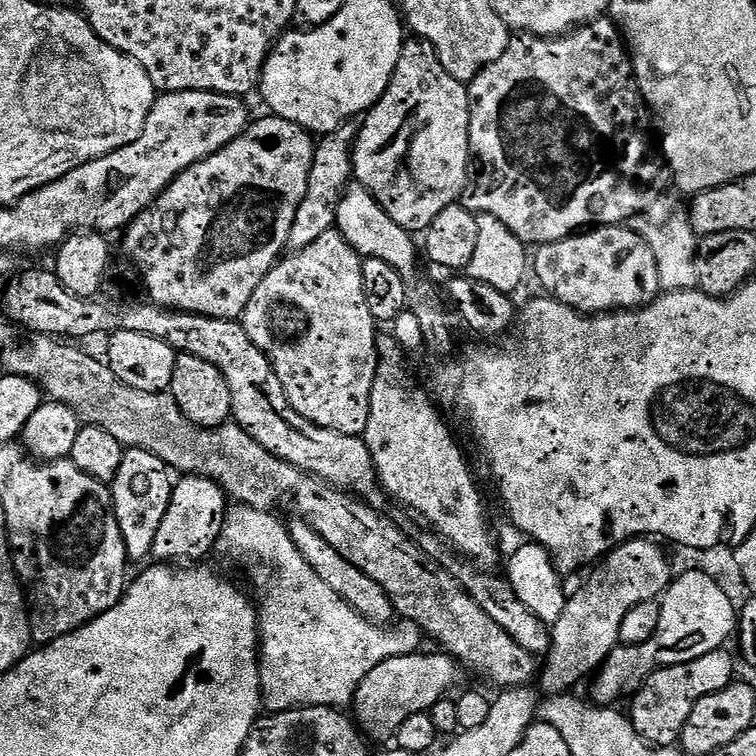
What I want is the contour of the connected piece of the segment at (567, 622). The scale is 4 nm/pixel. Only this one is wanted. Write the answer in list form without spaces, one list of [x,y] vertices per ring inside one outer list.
[[[633,538],[619,544],[587,573],[588,581],[568,596],[562,618],[551,625],[552,644],[538,672],[538,684],[540,680],[544,694],[568,694],[579,680],[587,681],[620,644],[620,631],[626,614],[630,614],[634,606],[656,600],[667,592],[674,579],[674,571],[668,565],[667,554],[659,546],[648,538]]]

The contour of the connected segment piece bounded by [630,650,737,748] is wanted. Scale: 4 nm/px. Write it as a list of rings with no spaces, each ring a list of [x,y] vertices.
[[[728,650],[702,654],[702,658],[694,658],[694,662],[659,668],[631,697],[630,719],[634,730],[642,734],[647,744],[655,744],[657,748],[679,745],[686,718],[690,718],[690,710],[694,710],[696,703],[706,698],[706,694],[730,686],[736,679],[736,664]]]

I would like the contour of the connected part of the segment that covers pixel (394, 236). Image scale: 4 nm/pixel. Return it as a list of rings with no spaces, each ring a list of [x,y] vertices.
[[[349,186],[344,189],[344,194],[338,202],[338,210],[336,211],[335,231],[339,232],[348,245],[354,249],[362,258],[378,258],[382,262],[386,262],[386,266],[394,266],[394,270],[398,270],[401,276],[408,278],[416,268],[416,252],[418,256],[418,244],[414,241],[413,233],[407,232],[402,226],[398,226],[398,222],[394,222],[394,218],[390,218],[390,214],[386,214],[382,210],[382,206],[365,188],[359,186]]]

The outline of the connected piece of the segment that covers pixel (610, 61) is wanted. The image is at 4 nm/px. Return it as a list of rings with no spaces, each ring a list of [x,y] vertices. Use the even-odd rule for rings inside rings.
[[[601,18],[582,24],[562,36],[530,36],[516,34],[511,37],[506,50],[496,62],[490,62],[467,85],[470,102],[470,175],[466,195],[462,203],[466,210],[482,216],[493,216],[506,226],[526,246],[539,246],[558,242],[562,238],[579,233],[589,226],[620,226],[631,221],[653,199],[652,187],[662,172],[662,164],[652,153],[652,144],[644,133],[644,124],[640,115],[645,115],[646,105],[640,96],[640,87],[636,84],[636,75],[632,69],[632,57],[629,56],[624,37],[611,19]]]

